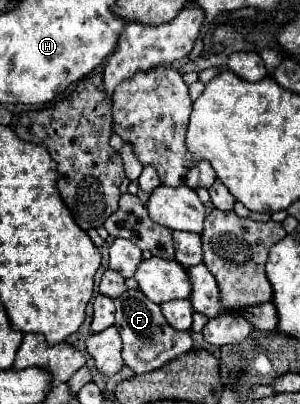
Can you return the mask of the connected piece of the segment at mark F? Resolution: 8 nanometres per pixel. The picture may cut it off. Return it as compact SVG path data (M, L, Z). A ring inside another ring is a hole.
M127 290L123 296L115 298L115 306L117 306L115 326L119 328L121 336L125 338L125 356L137 358L137 366L133 366L135 374L157 370L157 368L165 366L167 362L193 350L191 332L187 332L187 330L177 332L175 328L171 328L165 322L161 308L155 302L151 302L141 290ZM137 342L139 342L139 350L137 350Z

